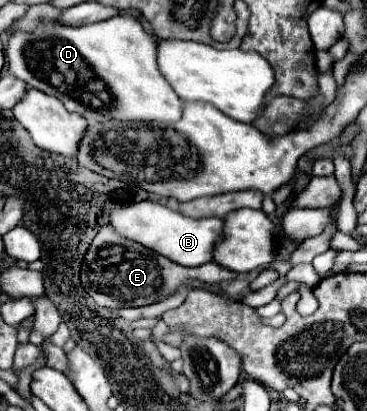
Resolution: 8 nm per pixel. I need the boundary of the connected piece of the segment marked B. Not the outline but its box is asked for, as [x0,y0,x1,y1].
[110,201,222,267]

